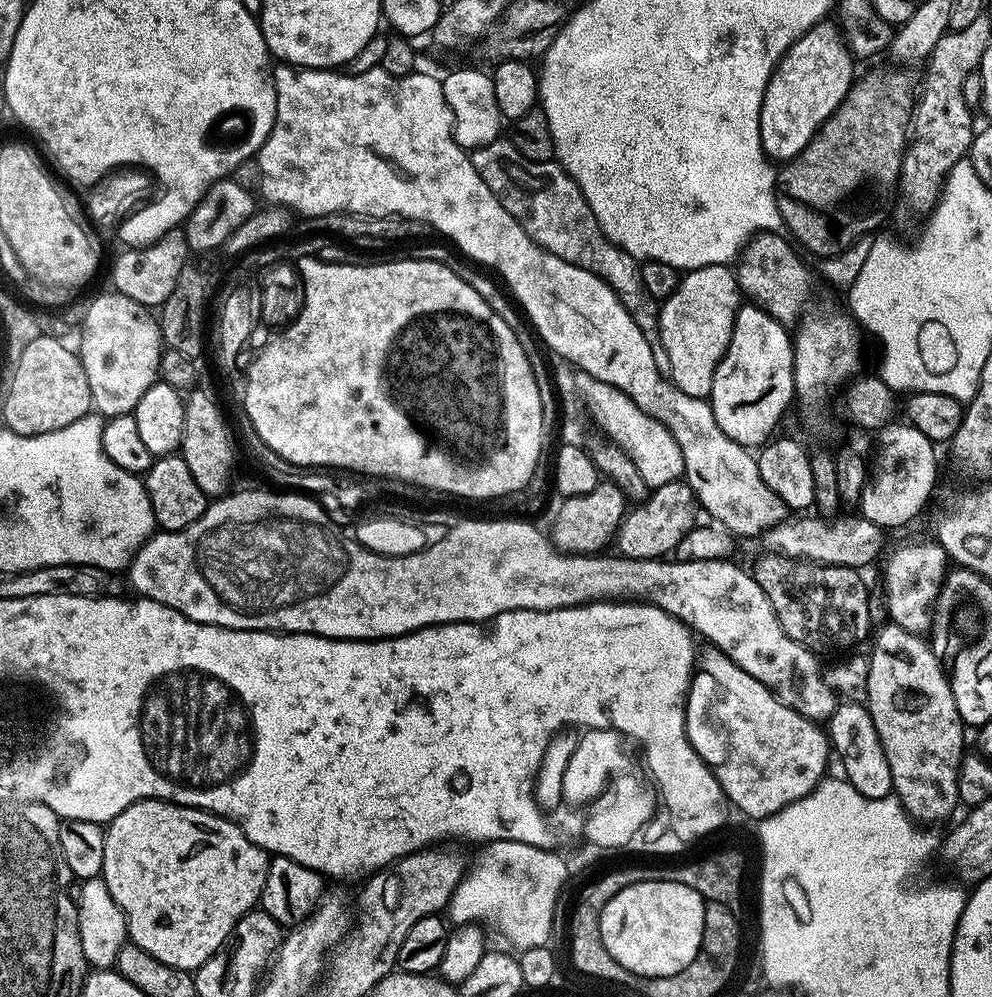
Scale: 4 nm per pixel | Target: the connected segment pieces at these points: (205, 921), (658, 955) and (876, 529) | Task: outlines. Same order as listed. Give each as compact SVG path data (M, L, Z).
M139 800L132 804L122 814L109 820L104 833L104 871L102 878L114 894L114 902L122 910L122 914L128 923L128 939L137 944L142 950L146 950L158 962L166 962L166 966L174 966L183 972L192 972L206 962L206 958L217 955L227 944L229 936L232 935L234 926L243 918L247 912L253 911L260 903L260 895L266 886L266 874L268 873L269 853L250 842L246 834L236 823L225 820L222 816L216 816L213 812L206 812L202 808L187 808L184 804L172 804L168 800Z
M643 880L637 884L618 890L607 902L601 912L601 936L606 950L613 956L615 962L620 962L626 970L637 978L658 976L673 976L694 958L700 949L704 933L704 905L706 901L690 886L682 886L682 882L666 882L665 880Z
M817 516L794 520L784 521L763 535L762 540L765 540L767 549L796 559L811 560L813 563L836 564L862 570L879 556L886 542L885 529L861 516L840 516L832 521Z

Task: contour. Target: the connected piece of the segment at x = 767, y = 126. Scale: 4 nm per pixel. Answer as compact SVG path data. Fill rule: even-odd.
M828 23L816 24L809 32L802 34L798 42L791 44L787 52L776 63L776 68L772 71L771 78L768 79L760 107L760 141L764 147L765 156L773 162L793 160L811 142L826 118L834 112L842 102L842 98L846 98L846 94L852 89L854 57L848 50L841 29L835 23L834 25Z

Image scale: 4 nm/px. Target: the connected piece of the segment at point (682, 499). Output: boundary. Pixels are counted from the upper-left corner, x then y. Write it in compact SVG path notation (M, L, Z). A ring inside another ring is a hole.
M683 479L651 489L651 496L643 503L637 503L620 522L619 555L628 556L632 560L658 560L675 553L678 542L686 538L691 528L697 527L696 512L698 513L696 495Z

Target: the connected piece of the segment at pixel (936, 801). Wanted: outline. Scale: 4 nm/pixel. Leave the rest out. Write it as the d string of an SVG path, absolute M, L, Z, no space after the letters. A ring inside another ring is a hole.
M888 622L876 636L869 666L868 698L866 707L873 719L874 727L885 751L886 761L892 775L892 791L913 821L944 820L956 804L961 803L960 774L961 760L966 755L964 749L964 719L958 714L952 685L946 675L946 668L940 665L938 657L932 653L923 635L902 630L902 626Z

